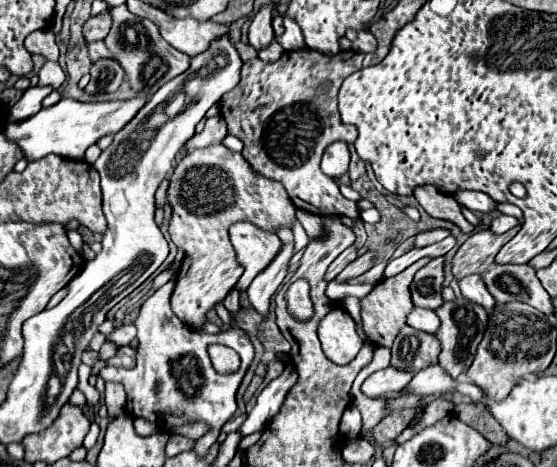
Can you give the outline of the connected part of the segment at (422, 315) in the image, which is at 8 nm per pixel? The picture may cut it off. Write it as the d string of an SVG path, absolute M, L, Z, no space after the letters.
M413 308L407 316L407 324L417 328L417 330L423 330L423 332L429 332L429 334L435 334L439 330L439 318L433 310L427 310L427 308Z

